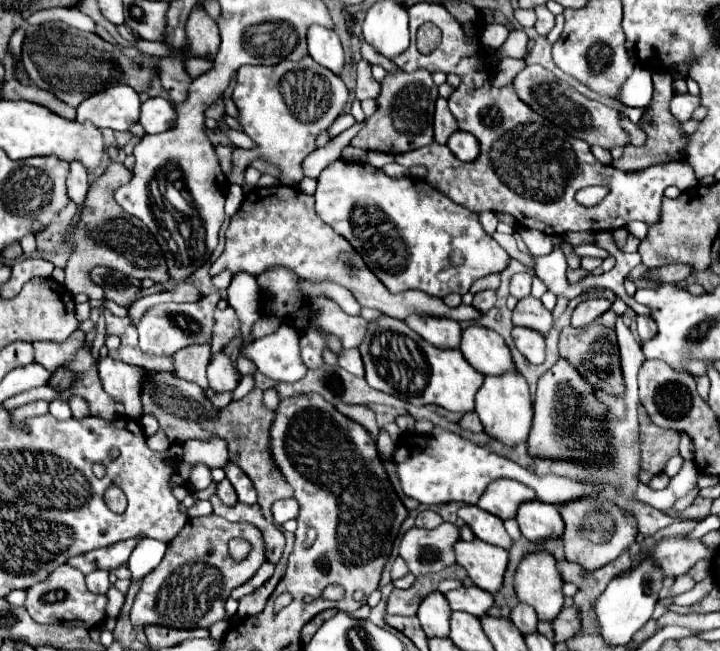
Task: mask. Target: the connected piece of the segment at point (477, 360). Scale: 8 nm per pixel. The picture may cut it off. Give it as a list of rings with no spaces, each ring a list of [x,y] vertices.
[[[470,325],[462,331],[460,351],[466,361],[482,375],[502,375],[516,371],[504,339],[496,331],[482,325]]]

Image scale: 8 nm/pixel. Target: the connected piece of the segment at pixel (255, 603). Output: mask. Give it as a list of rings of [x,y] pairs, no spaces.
[[[274,523],[274,525],[284,533],[284,537],[286,537],[286,549],[284,549],[284,553],[282,553],[280,563],[276,565],[274,575],[272,575],[262,587],[258,587],[254,593],[250,593],[250,595],[246,595],[246,597],[240,599],[240,607],[238,607],[238,615],[240,615],[240,617],[252,617],[252,615],[260,613],[260,611],[264,609],[264,603],[268,601],[268,597],[272,595],[272,591],[276,589],[278,581],[282,579],[282,575],[284,575],[284,571],[286,571],[286,561],[288,561],[288,555],[292,553],[292,547],[294,547],[294,535],[288,533],[288,531],[284,531],[282,525],[278,525],[278,523]]]

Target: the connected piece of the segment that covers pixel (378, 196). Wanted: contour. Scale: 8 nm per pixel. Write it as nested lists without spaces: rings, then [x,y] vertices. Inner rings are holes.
[[[342,159],[330,163],[318,177],[318,187],[314,193],[316,213],[330,225],[334,231],[348,239],[348,243],[360,253],[370,271],[388,287],[392,293],[400,293],[406,289],[418,289],[432,297],[446,297],[448,293],[468,293],[470,285],[486,275],[502,273],[510,255],[482,229],[478,215],[452,203],[444,193],[434,191],[426,181],[414,177],[392,179],[382,169],[362,165],[362,163],[346,163]],[[444,269],[452,269],[454,275],[448,281],[440,281],[438,273]]]

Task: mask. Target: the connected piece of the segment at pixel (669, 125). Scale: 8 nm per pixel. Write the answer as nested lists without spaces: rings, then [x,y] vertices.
[[[652,69],[652,81],[654,81],[654,95],[652,95],[652,103],[644,109],[642,119],[638,121],[638,125],[642,127],[642,131],[646,133],[646,143],[638,149],[624,149],[620,159],[614,159],[612,165],[620,171],[640,171],[644,167],[650,165],[658,165],[658,163],[668,163],[674,159],[684,159],[686,157],[686,143],[688,137],[680,133],[678,129],[678,121],[672,117],[670,113],[670,99],[674,95],[672,91],[672,75],[670,71],[660,71],[660,69]]]

